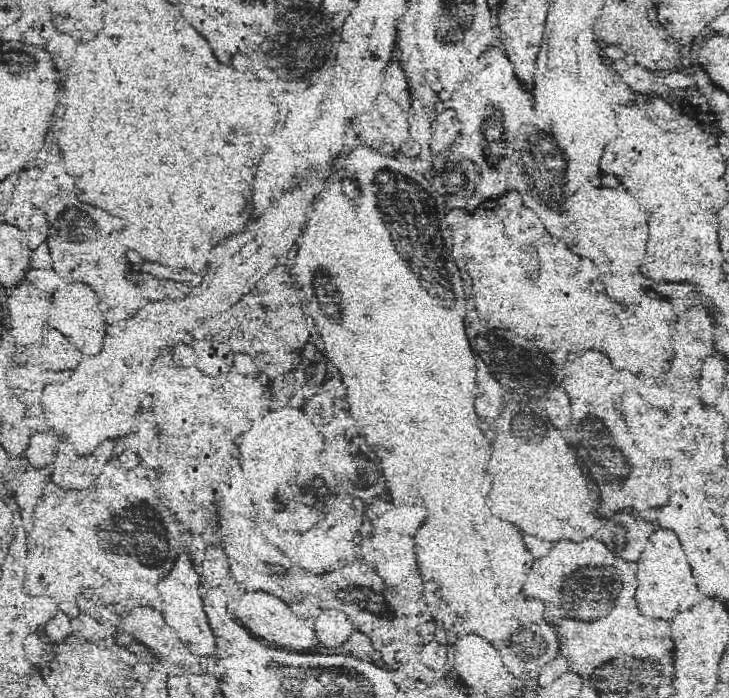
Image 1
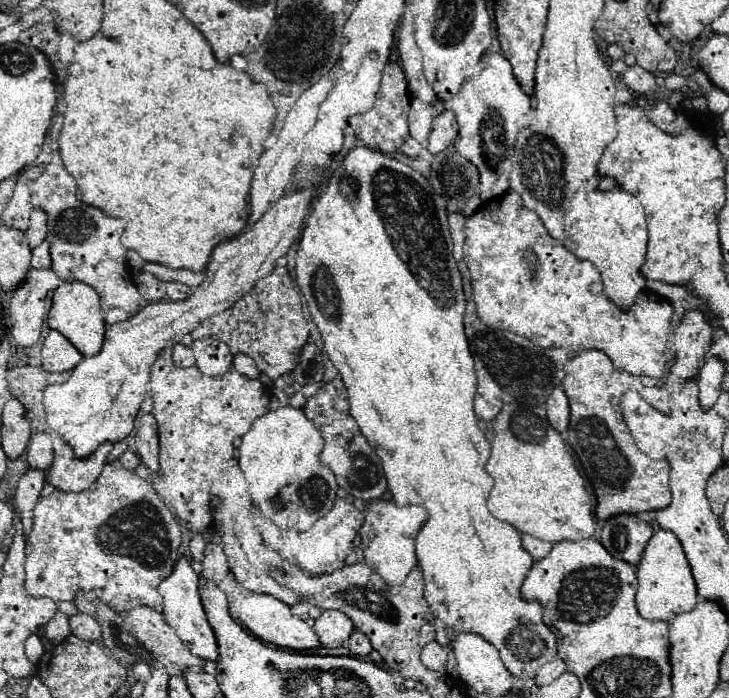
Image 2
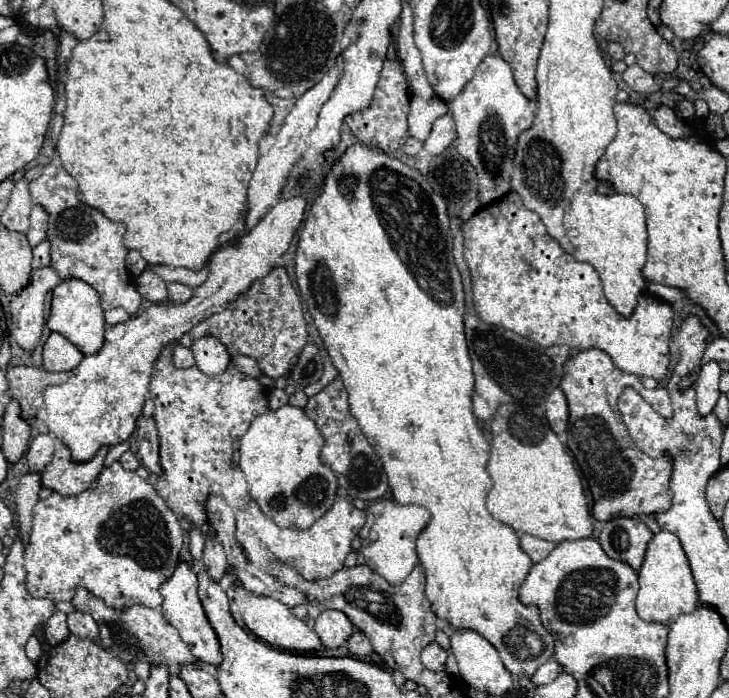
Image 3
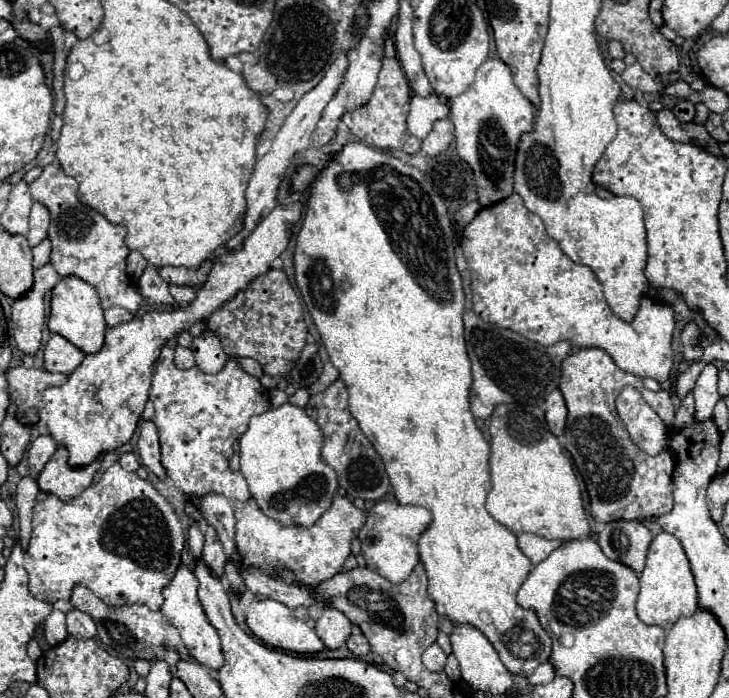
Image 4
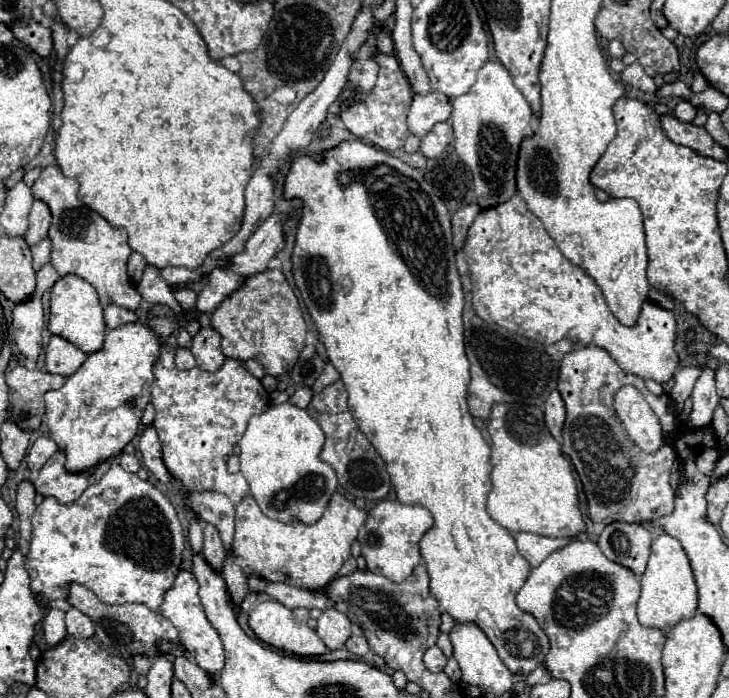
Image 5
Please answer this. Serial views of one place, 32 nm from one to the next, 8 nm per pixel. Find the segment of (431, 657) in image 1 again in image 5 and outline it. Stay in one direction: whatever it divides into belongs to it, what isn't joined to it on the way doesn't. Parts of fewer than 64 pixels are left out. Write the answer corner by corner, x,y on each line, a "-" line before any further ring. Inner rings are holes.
432,646
430,648
430,672
442,672
444,666
446,666
446,656
442,654
438,646

